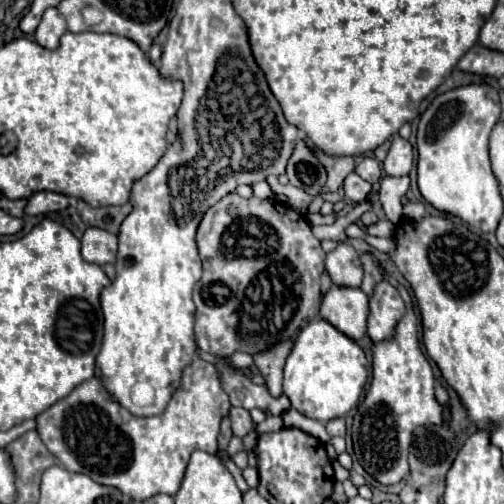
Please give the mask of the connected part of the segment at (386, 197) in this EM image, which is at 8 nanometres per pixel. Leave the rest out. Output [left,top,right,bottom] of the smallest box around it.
[380,176,410,224]

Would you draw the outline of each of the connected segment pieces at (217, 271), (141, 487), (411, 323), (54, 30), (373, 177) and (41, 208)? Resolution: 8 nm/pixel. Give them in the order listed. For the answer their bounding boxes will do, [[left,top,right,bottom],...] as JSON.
[[194,194,326,356],[36,358,230,500],[352,292,442,484],[34,8,66,50],[356,158,382,184],[26,192,68,214]]

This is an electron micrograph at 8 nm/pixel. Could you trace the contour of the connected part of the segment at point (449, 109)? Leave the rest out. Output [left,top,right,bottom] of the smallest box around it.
[418,84,502,232]

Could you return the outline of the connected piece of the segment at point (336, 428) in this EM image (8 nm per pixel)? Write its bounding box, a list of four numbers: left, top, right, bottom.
[326,418,346,436]

